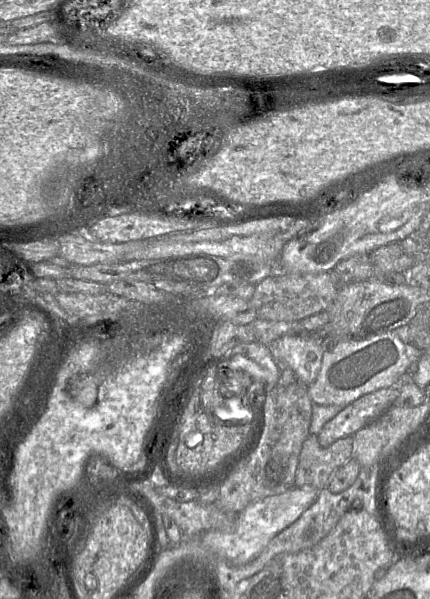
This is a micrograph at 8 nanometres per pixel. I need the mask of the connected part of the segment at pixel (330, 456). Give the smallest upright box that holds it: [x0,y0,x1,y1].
[295,433,353,490]

